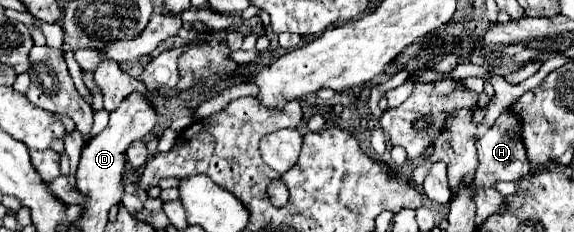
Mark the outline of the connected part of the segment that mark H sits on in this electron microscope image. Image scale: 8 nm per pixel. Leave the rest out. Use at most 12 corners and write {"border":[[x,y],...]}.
{"border":[[507,107],[477,141],[475,183],[529,173],[523,119]]}

